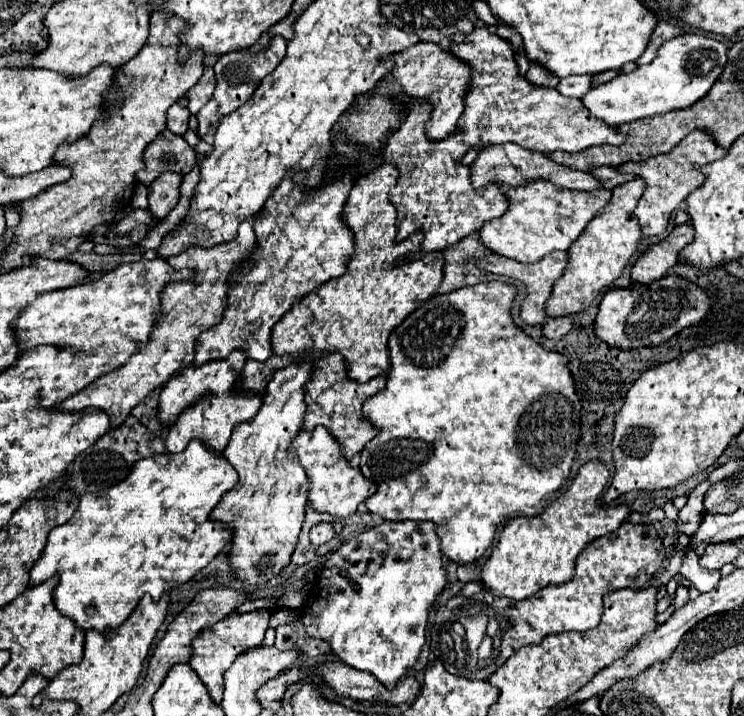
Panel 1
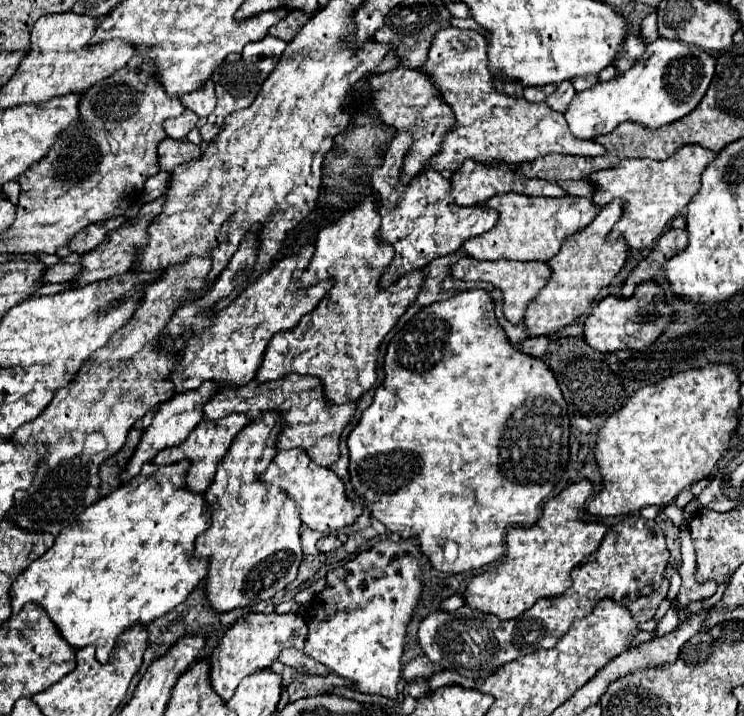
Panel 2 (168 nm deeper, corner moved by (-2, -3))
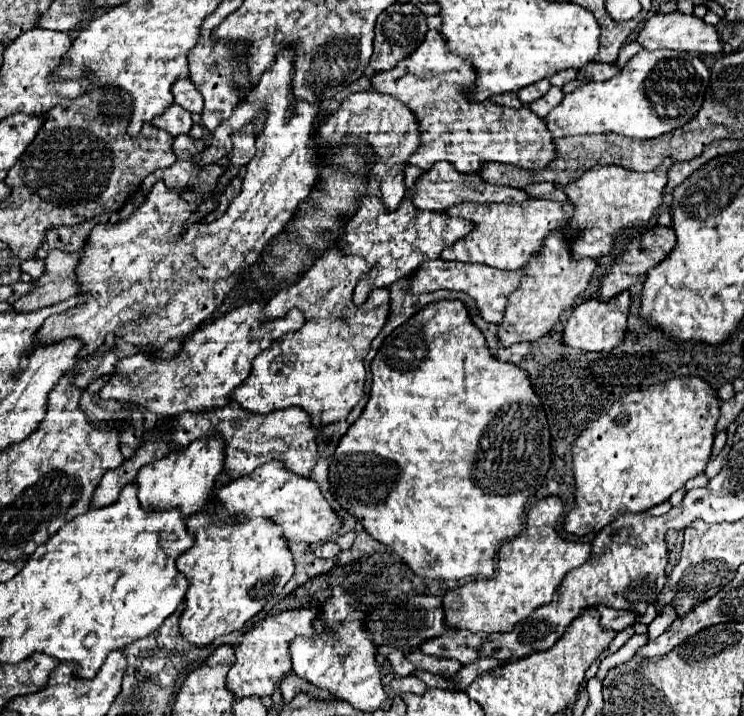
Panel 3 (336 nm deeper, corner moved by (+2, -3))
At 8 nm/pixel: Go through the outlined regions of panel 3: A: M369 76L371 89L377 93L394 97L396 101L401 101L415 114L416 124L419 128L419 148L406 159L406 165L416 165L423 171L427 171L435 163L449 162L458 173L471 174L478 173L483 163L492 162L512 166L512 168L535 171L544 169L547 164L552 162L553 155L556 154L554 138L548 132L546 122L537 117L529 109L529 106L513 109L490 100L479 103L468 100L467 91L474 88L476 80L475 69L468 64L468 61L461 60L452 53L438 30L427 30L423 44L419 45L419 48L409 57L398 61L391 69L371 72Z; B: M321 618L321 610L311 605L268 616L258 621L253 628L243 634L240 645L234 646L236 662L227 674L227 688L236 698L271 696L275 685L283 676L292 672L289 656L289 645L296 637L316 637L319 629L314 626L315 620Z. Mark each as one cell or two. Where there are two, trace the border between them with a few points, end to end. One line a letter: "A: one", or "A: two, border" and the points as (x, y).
A: one
B: one

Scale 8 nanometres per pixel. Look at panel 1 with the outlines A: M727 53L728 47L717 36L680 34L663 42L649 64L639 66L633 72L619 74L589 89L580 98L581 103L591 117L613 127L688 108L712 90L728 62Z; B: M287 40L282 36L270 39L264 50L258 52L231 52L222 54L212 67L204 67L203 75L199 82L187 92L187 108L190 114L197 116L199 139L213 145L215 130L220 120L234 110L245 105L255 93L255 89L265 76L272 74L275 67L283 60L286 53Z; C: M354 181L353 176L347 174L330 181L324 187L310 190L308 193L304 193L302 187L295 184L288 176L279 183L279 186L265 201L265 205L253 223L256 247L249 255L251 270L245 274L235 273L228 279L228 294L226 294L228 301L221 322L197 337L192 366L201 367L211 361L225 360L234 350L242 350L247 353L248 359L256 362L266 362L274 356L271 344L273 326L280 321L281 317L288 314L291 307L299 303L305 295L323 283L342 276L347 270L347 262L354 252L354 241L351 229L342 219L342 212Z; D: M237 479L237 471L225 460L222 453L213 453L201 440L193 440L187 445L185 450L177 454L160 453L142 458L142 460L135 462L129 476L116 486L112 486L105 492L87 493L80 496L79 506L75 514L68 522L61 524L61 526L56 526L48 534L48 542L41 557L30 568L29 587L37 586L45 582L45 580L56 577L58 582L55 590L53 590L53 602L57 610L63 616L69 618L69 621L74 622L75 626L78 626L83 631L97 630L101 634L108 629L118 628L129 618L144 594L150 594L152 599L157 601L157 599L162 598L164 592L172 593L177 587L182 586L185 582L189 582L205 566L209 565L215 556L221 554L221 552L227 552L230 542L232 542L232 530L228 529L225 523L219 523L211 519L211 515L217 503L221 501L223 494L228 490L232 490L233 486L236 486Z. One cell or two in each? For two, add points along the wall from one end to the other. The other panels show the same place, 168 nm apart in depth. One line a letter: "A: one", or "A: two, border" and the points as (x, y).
A: one
B: two, border (212, 67), (215, 89), (212, 92), (212, 96), (196, 114)
C: one
D: one

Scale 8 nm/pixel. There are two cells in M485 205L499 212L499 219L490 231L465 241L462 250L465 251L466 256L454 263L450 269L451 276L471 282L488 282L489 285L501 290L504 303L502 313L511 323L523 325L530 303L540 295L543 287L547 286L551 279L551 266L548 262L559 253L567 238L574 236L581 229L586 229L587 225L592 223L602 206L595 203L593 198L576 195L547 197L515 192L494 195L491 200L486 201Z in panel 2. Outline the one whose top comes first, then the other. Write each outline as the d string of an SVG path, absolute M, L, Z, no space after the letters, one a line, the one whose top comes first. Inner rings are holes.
M508 192L499 193L486 201L486 206L499 212L499 219L490 231L483 232L477 237L468 239L463 244L462 250L466 256L479 260L516 260L516 261L541 261L549 262L561 250L564 241L574 236L575 233L586 229L592 223L602 206L595 203L593 198L585 198L576 195L565 195L564 197L532 196L522 193Z
M465 256L450 269L451 276L465 281L488 282L502 291L503 314L513 324L524 324L527 309L535 297L540 295L543 287L547 286L551 279L551 266L548 262L541 261L516 261L516 260L479 260Z

